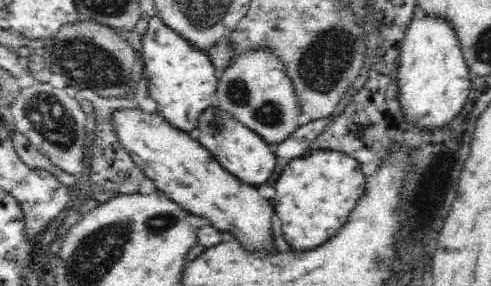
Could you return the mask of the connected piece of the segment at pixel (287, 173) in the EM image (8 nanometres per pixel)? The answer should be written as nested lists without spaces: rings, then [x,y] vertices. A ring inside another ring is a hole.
[[[312,149],[310,156],[306,156],[306,158],[290,160],[274,184],[276,198],[272,198],[274,208],[276,208],[275,212],[282,220],[282,230],[284,230],[286,242],[298,250],[310,250],[310,248],[316,248],[322,242],[326,242],[330,236],[334,236],[340,230],[340,226],[346,222],[348,214],[358,204],[360,196],[364,194],[366,177],[362,173],[360,164],[340,151]]]

